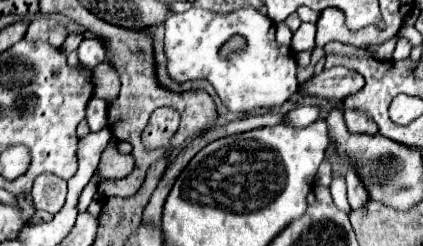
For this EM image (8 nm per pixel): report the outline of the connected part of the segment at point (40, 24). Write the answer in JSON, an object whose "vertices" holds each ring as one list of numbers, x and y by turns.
{"vertices":[[40,16,40,18,34,18,30,22,26,40,32,40,32,42,48,42,48,44,60,48,64,44,66,36,68,36,66,24,62,24,56,18,48,18,48,16,42,18]]}

